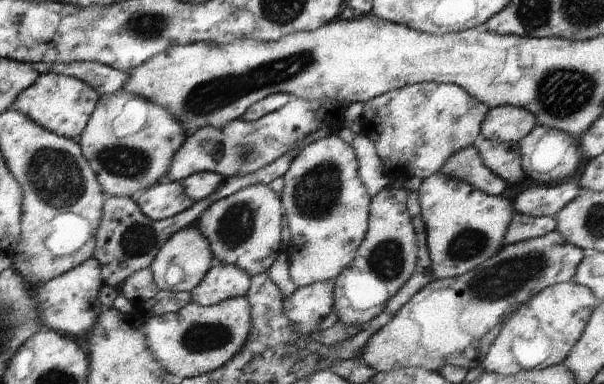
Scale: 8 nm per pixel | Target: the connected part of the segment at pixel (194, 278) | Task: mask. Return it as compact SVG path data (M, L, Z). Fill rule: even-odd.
M195 223L188 225L186 228L182 228L182 230L179 230L166 240L149 267L152 271L154 284L158 286L159 291L186 291L191 293L192 290L202 282L202 279L206 276L210 268L213 267L215 259L216 257L212 254L212 250L210 250L208 240L200 234L200 230L198 230ZM172 266L176 266L178 270L182 270L182 274L184 274L184 276L180 278L180 282L176 285L170 285L166 282L166 274L170 272Z

